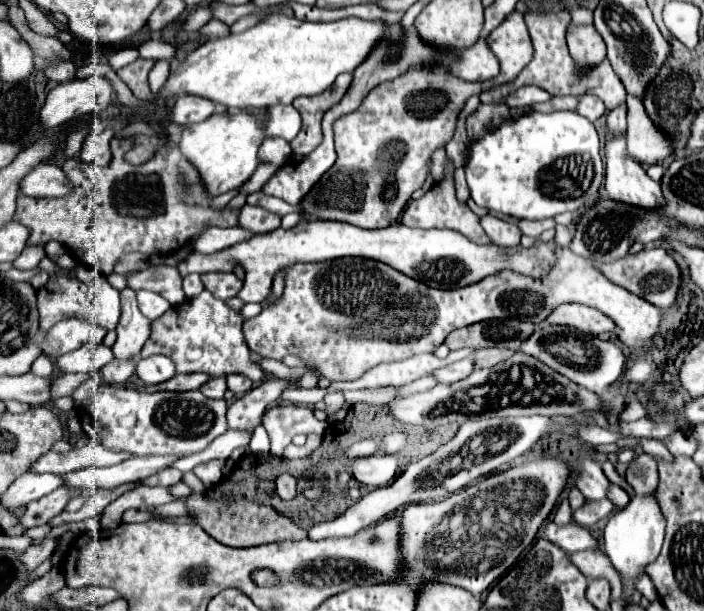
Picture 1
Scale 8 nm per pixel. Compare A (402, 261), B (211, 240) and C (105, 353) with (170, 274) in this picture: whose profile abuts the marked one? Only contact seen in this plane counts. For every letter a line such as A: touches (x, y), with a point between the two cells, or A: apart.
A: touches (178, 272)
B: apart
C: apart

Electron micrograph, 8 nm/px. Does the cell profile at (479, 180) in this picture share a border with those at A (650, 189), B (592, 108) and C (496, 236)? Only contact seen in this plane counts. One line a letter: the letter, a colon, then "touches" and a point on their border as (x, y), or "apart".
A: touches (604, 177)
B: touches (584, 116)
C: touches (496, 214)

